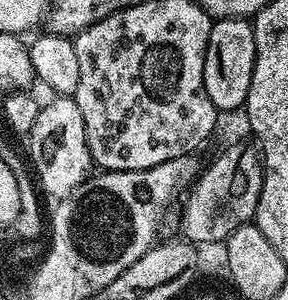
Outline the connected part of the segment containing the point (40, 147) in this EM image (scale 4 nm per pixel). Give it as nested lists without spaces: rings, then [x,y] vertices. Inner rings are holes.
[[[57,96],[52,100],[54,102],[47,104],[45,102],[40,107],[35,124],[28,132],[27,158],[40,189],[44,193],[46,190],[47,193],[54,194],[54,199],[60,200],[68,199],[73,194],[72,190],[88,176],[91,159],[83,124],[83,112],[79,112],[76,97]]]

